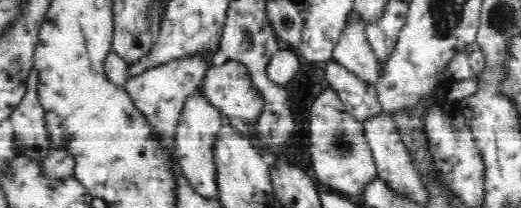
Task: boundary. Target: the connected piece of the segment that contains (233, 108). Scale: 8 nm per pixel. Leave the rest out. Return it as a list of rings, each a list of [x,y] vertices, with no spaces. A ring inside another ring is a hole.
[[[226,61],[220,66],[213,66],[205,73],[202,92],[211,105],[222,111],[221,115],[240,119],[242,123],[255,123],[258,115],[261,115],[264,106],[264,98],[257,92],[254,84],[250,81],[248,70],[245,65],[237,61]]]

